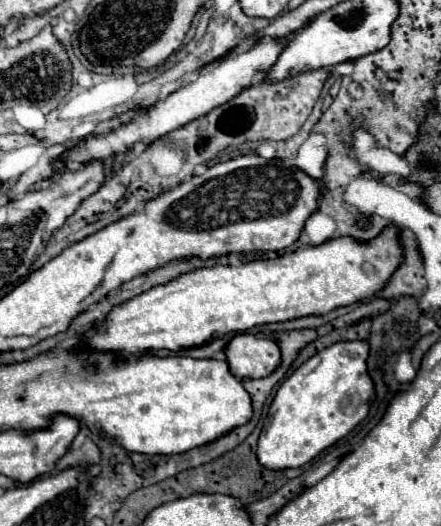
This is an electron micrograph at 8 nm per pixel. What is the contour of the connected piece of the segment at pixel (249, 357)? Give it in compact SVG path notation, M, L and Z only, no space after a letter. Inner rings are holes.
M239 333L225 351L229 369L239 379L269 377L281 365L281 351L273 339Z

